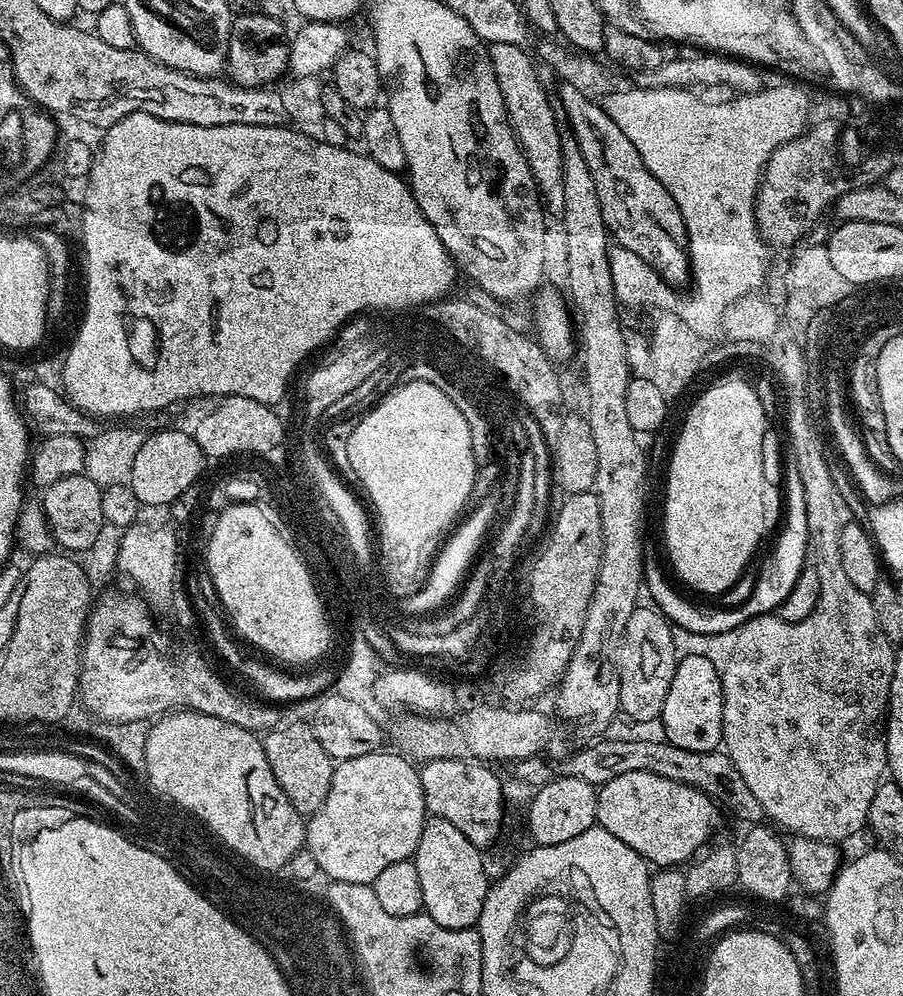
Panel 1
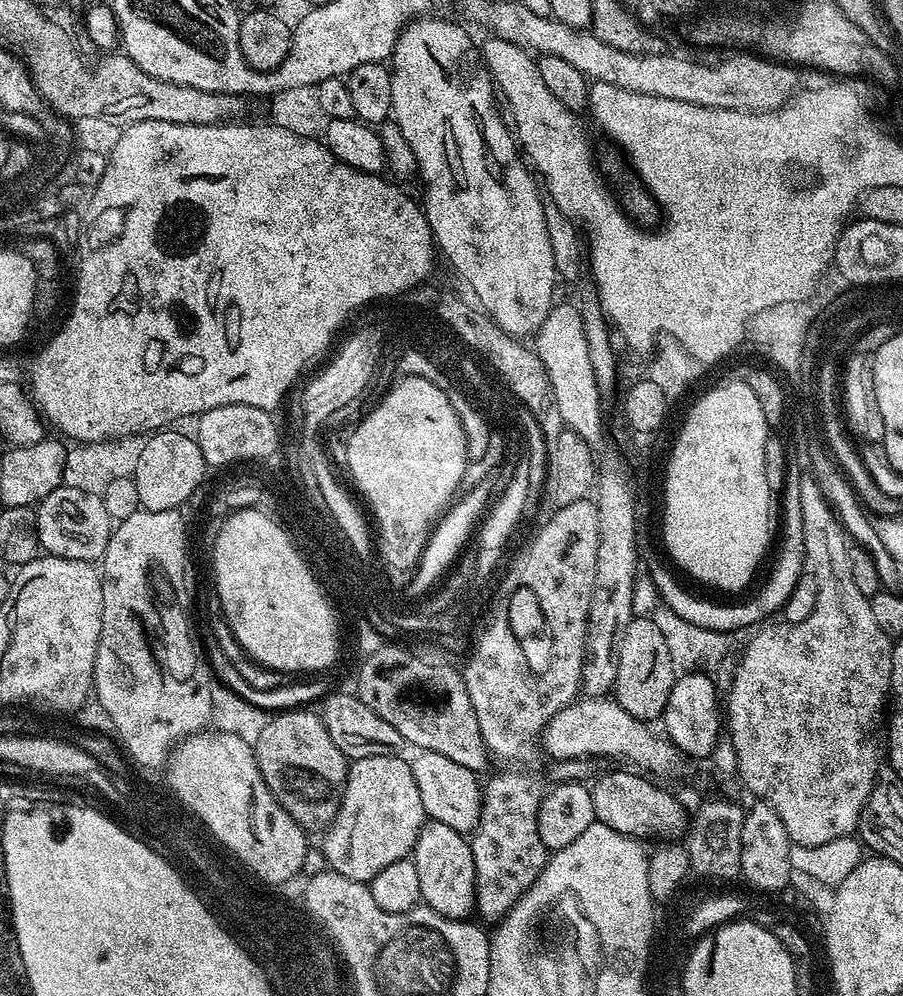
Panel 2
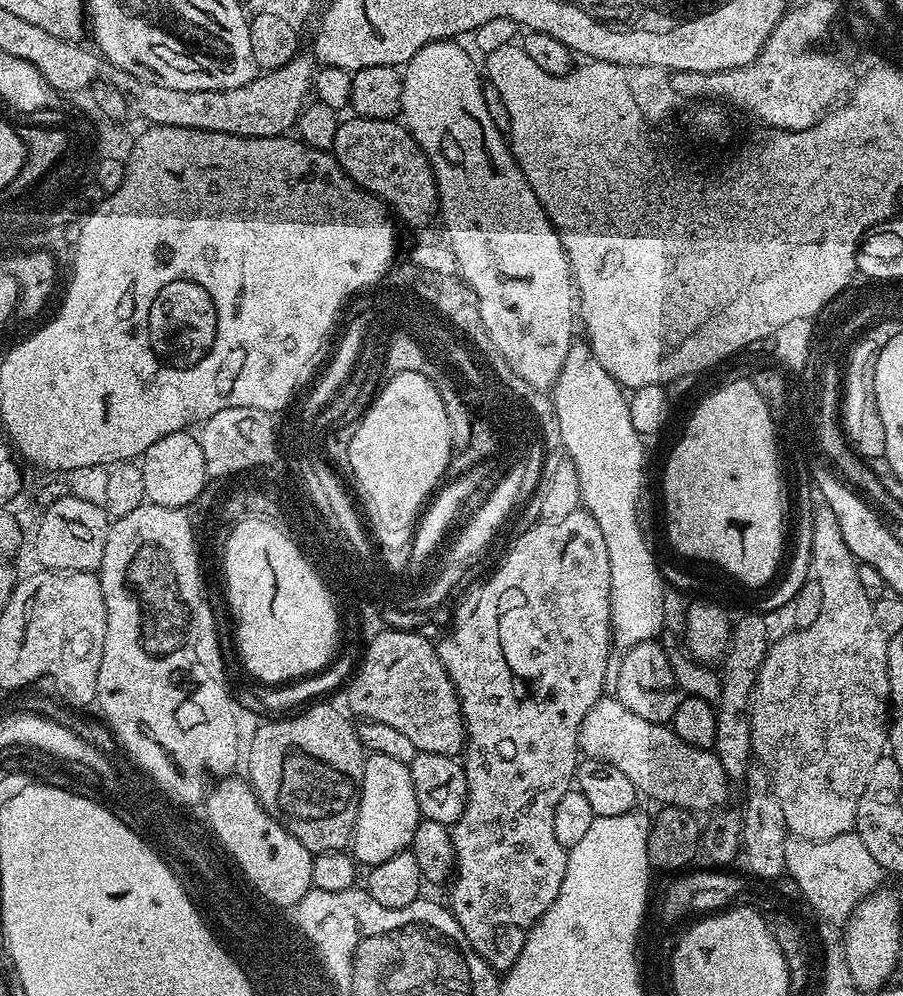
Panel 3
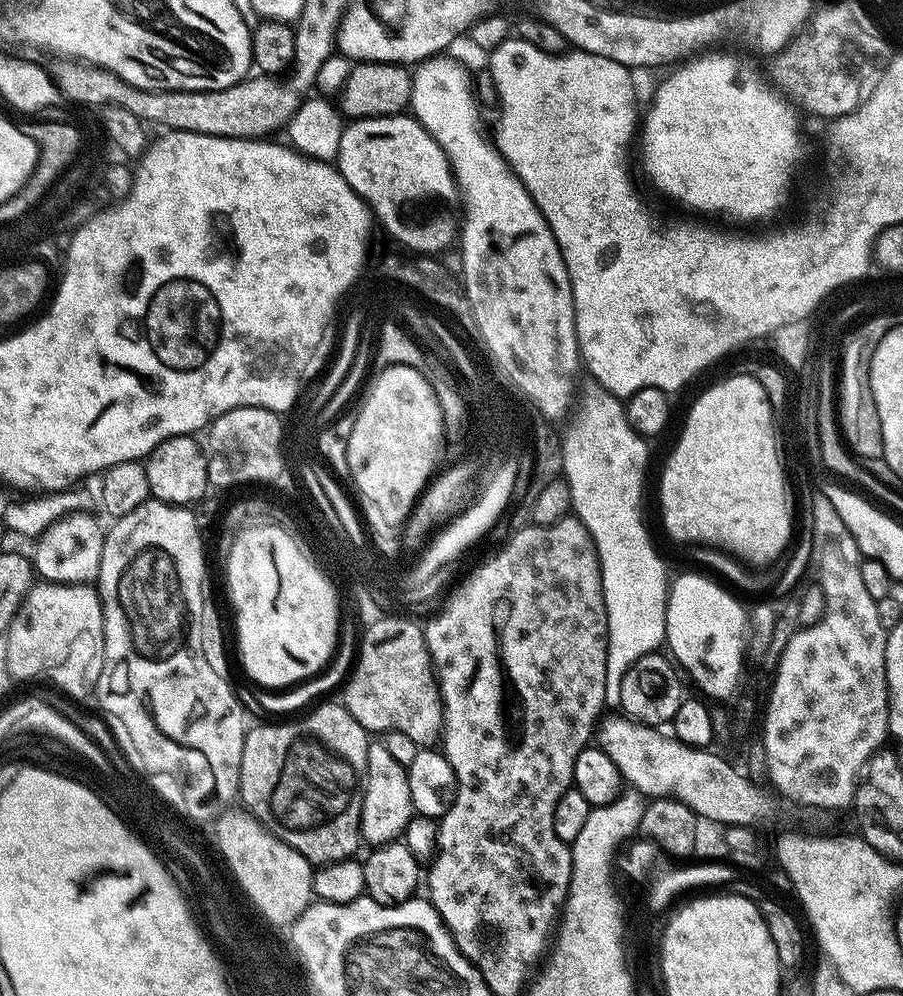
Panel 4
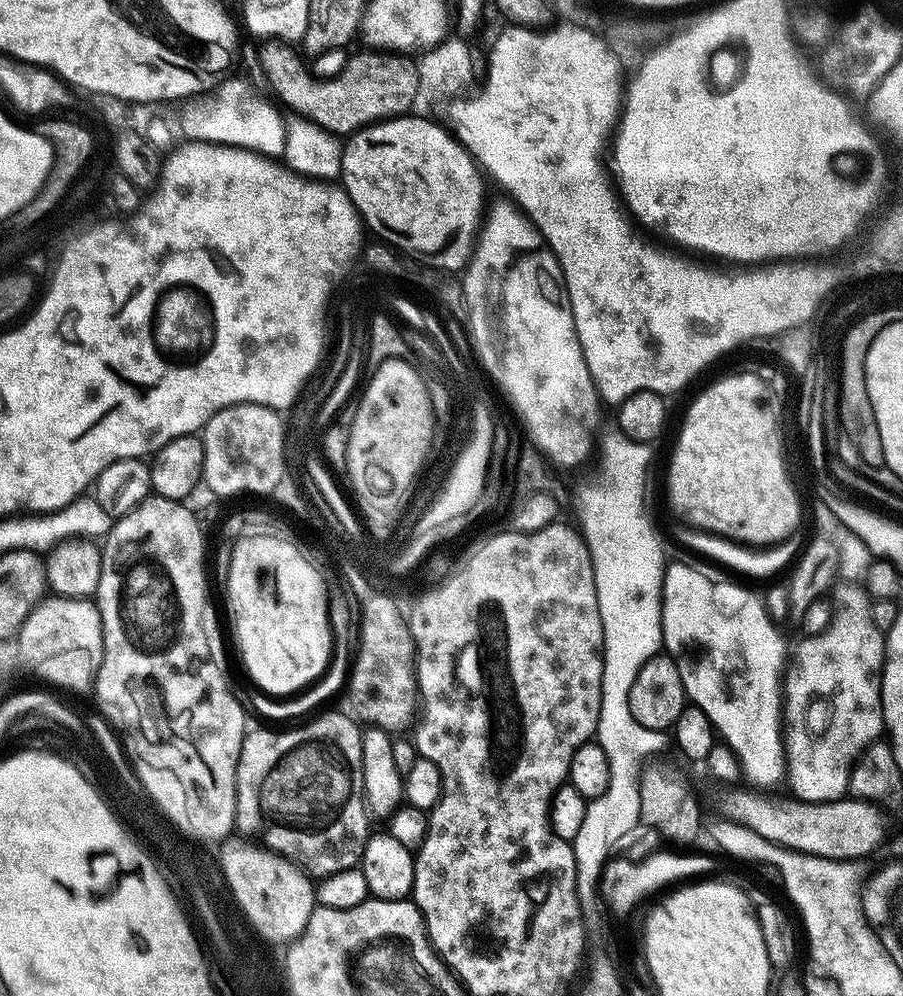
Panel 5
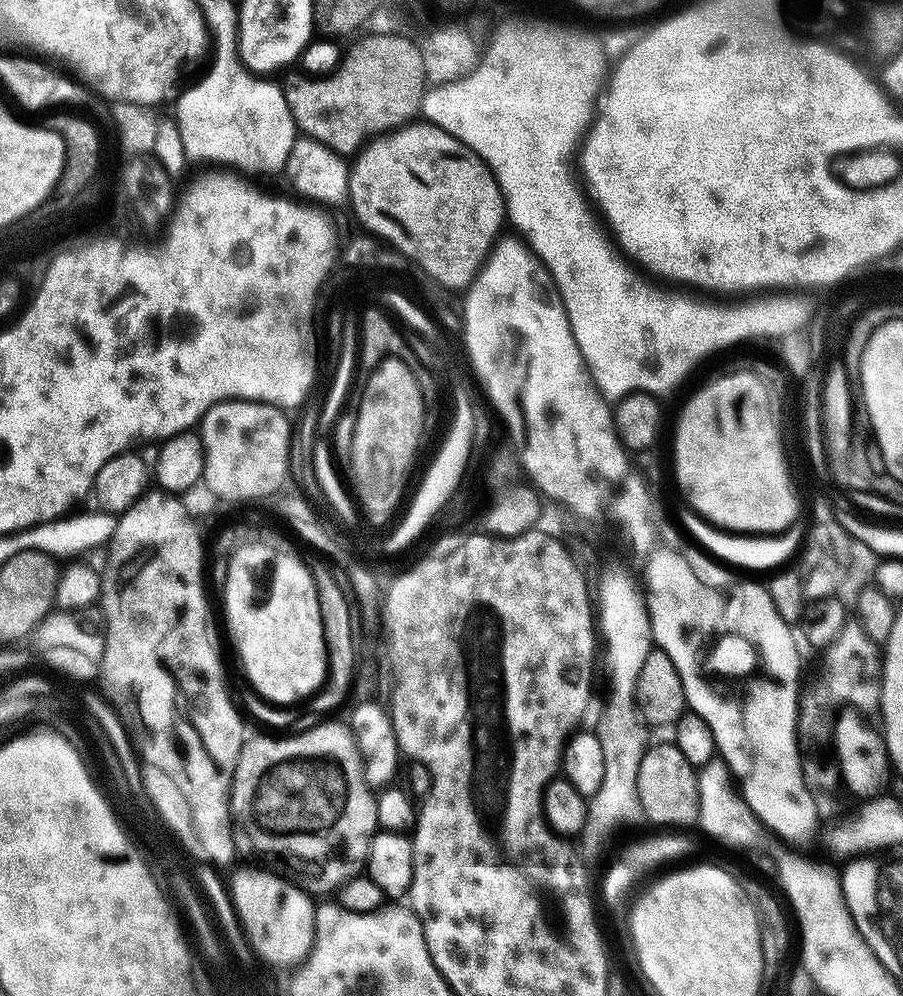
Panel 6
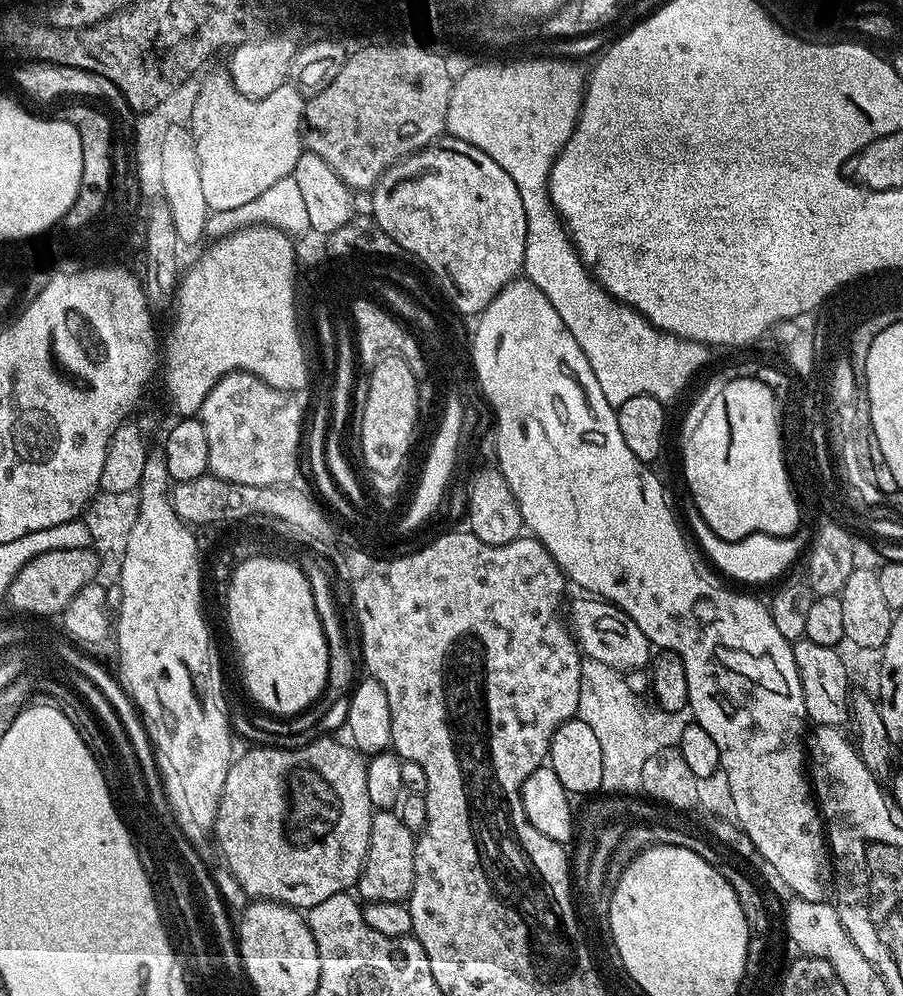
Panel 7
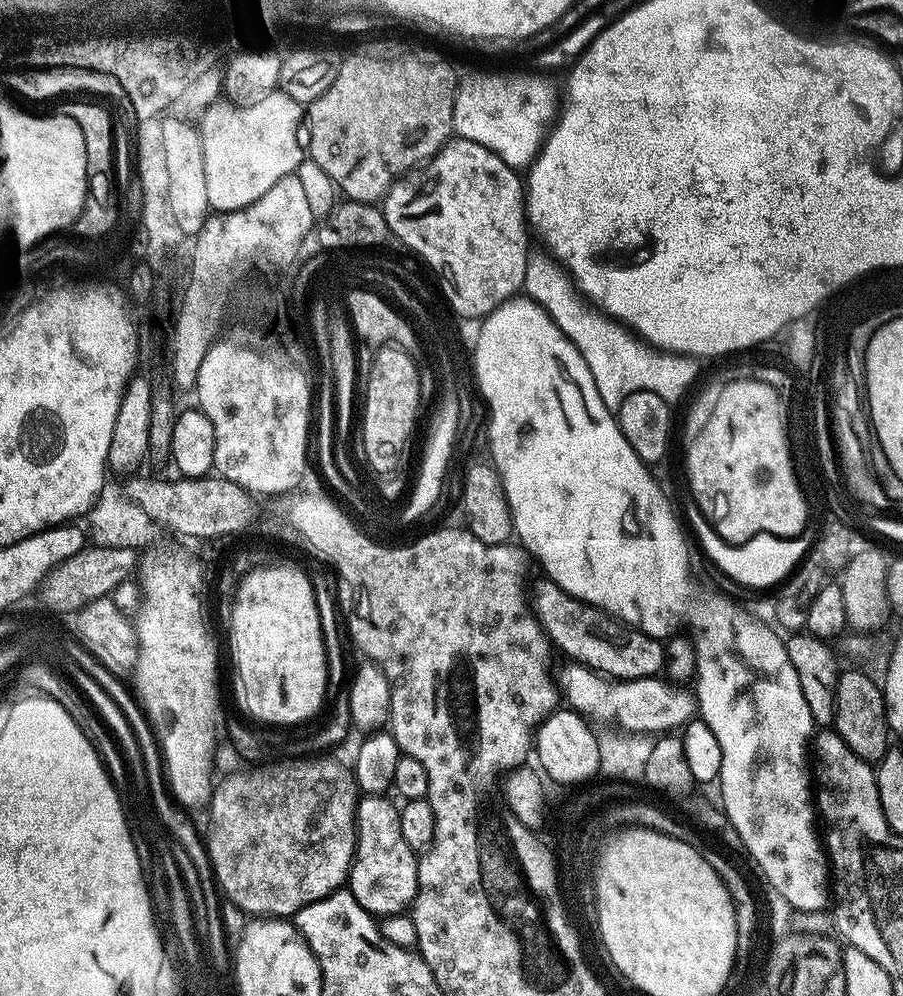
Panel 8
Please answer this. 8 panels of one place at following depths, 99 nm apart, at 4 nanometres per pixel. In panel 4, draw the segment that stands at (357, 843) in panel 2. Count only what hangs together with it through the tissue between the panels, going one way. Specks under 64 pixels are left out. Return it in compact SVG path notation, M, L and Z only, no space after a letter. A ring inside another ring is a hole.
M384 742L369 743L366 766L368 770L360 815L360 835L367 843L369 840L369 845L372 846L390 844L403 833L405 826L414 815L410 802L408 770L390 754Z

